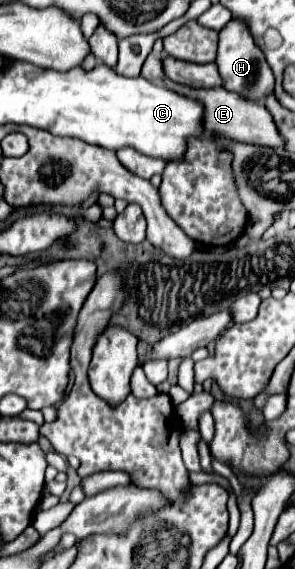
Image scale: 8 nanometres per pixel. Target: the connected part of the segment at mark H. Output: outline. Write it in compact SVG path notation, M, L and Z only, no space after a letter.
M231 20L227 22L227 26L219 32L219 50L217 50L217 58L215 64L219 66L219 74L223 80L223 88L229 92L235 92L247 100L255 100L255 102L263 102L267 96L273 94L273 72L261 52L261 48L257 44L253 44L251 34L247 32L247 28L243 28L243 24L239 24L239 20Z

